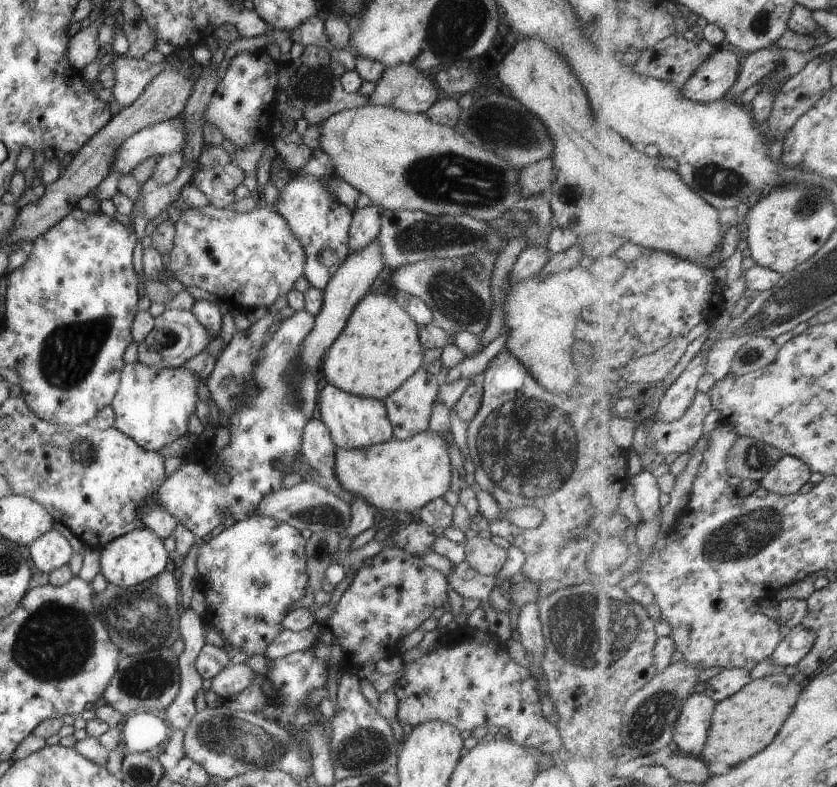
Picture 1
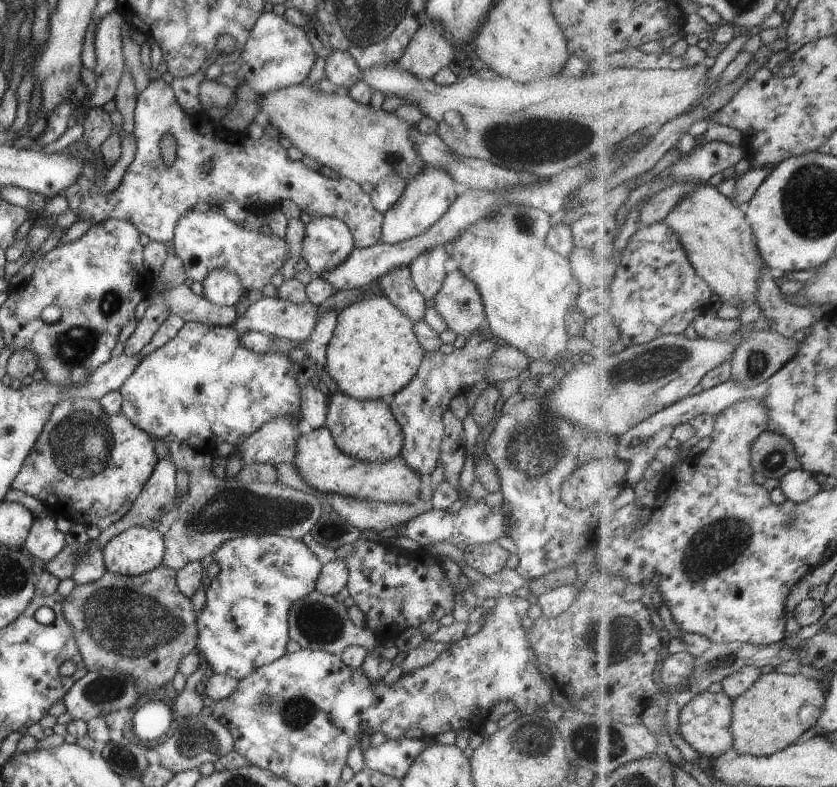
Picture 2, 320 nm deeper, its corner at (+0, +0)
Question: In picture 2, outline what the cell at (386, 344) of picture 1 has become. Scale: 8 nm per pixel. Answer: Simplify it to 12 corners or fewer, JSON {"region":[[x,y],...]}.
{"region":[[385,295],[336,316],[323,376],[389,399],[425,351]]}

